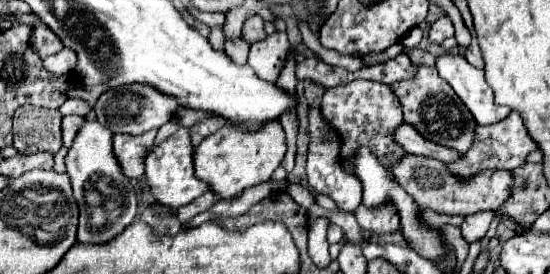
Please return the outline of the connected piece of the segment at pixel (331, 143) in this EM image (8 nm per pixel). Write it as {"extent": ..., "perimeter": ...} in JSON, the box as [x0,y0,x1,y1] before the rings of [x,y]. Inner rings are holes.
{"extent":[307,106,363,212],"perimeter":[[[311,106],[311,114],[307,114],[307,134],[309,134],[309,152],[307,152],[307,180],[311,188],[319,194],[331,196],[337,206],[345,212],[353,212],[361,200],[363,200],[363,188],[359,186],[359,180],[351,174],[343,172],[341,162],[337,160],[337,154],[340,152],[341,140],[329,122],[322,118],[321,110],[317,106]]]}

